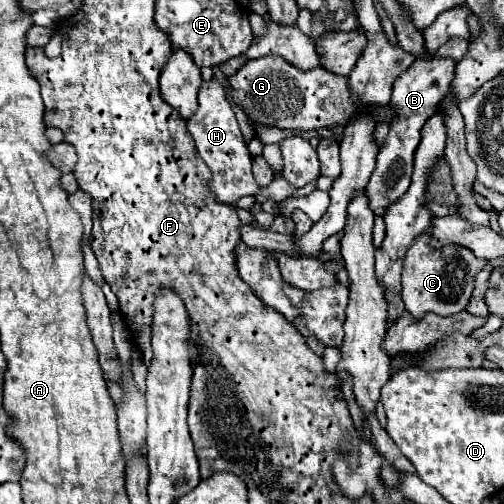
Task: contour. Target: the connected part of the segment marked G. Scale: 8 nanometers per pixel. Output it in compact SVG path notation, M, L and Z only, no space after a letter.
M282 57L252 59L228 81L232 85L232 101L246 111L252 123L280 129L320 129L338 123L346 125L356 113L348 89L348 77L334 75L322 67L304 73Z

